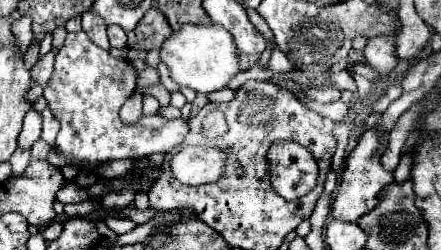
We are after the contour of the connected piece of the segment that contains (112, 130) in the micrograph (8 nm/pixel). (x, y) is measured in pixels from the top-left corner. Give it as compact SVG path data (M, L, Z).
M85 31L67 33L65 43L55 57L53 75L43 91L49 109L61 123L61 131L55 139L59 153L77 161L105 163L113 159L141 159L151 153L165 153L181 143L189 129L183 119L169 121L151 115L141 117L135 125L121 123L119 109L135 91L135 85L137 71L131 61L115 59L109 51L91 43Z

